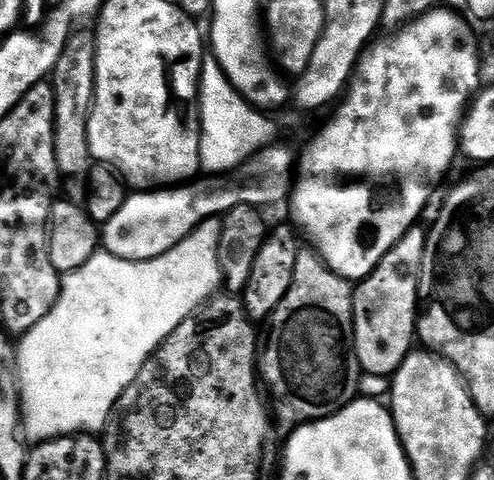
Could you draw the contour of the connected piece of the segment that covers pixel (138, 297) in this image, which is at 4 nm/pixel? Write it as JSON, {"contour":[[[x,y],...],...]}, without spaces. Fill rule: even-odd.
{"contour":[[[213,219],[204,221],[182,243],[178,243],[166,255],[158,255],[158,259],[149,261],[127,261],[118,259],[114,254],[107,251],[98,251],[82,267],[78,267],[73,273],[63,274],[60,282],[60,297],[54,303],[54,307],[42,320],[32,328],[29,333],[19,338],[16,350],[16,371],[20,382],[20,411],[22,414],[22,433],[29,442],[53,441],[56,437],[64,437],[67,433],[81,433],[87,431],[92,435],[103,434],[108,421],[112,417],[112,409],[118,403],[122,391],[134,383],[138,371],[148,362],[152,352],[157,349],[164,340],[175,331],[178,323],[188,318],[202,302],[208,300],[221,288],[222,278],[219,267],[218,247],[221,222]]]}

